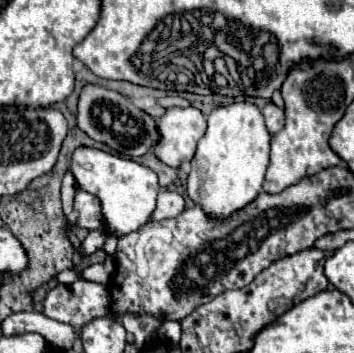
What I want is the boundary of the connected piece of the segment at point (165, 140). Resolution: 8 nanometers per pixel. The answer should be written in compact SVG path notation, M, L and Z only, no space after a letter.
M167 109L167 113L157 121L161 141L153 147L153 153L163 163L177 167L181 159L191 159L197 141L205 135L205 117L199 109Z

